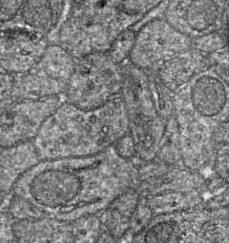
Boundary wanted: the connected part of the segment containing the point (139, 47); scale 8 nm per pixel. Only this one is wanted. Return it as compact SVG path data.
M157 18L136 33L128 61L137 67L155 69L166 59L188 51L192 38L172 27L165 18Z

